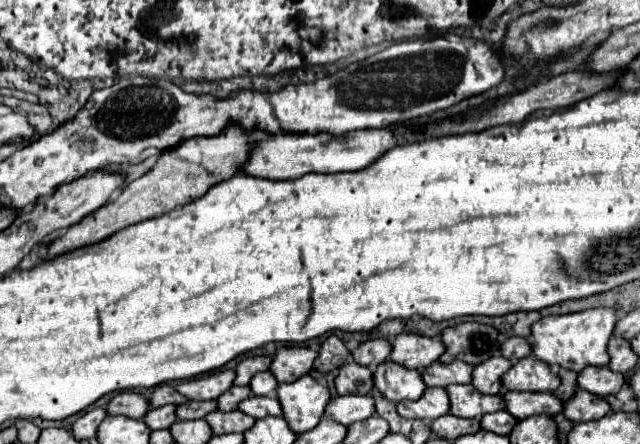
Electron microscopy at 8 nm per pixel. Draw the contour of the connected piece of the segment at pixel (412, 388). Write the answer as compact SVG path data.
M390 360L382 362L374 370L374 386L390 402L418 400L426 390L426 384L422 382L422 376L418 370L408 370Z

